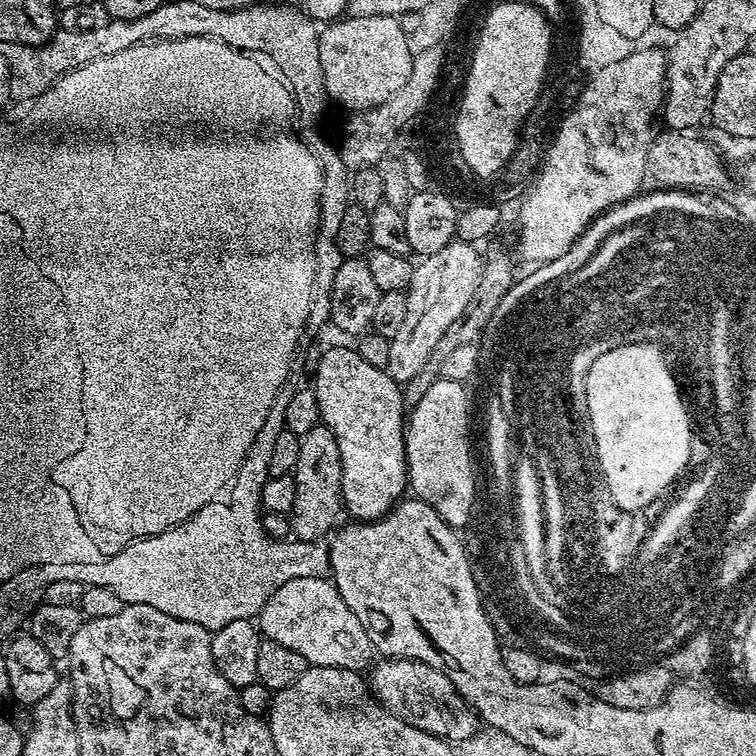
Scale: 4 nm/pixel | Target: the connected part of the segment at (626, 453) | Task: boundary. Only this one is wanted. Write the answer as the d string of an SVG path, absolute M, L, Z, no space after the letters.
M646 346L620 348L620 352L598 358L590 368L586 378L586 398L592 406L594 436L612 492L616 492L616 500L620 500L624 508L640 508L640 504L648 504L652 496L660 500L664 491L679 478L680 471L689 467L694 421L689 405L680 397L677 384L676 376L670 378L668 372L664 372L664 360Z

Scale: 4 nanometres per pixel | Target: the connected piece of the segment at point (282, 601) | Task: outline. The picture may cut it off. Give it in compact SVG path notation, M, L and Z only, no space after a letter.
M327 577L322 579L294 578L286 582L267 600L266 606L262 606L258 617L258 627L263 639L279 642L282 646L295 650L297 654L302 654L302 658L306 658L308 665L313 668L330 666L363 673L373 663L374 649L362 622L358 622L354 610L350 610L350 606L343 602L336 585Z

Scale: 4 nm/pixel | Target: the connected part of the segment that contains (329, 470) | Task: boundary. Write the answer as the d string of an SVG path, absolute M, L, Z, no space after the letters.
M323 422L300 437L294 475L298 494L294 494L294 506L290 513L291 535L298 540L319 540L327 537L337 527L336 519L342 516L344 499L342 498L342 454L339 450L338 438Z

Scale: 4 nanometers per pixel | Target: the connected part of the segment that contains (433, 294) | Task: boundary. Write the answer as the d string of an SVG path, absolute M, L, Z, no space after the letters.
M457 238L452 243L442 246L442 250L438 250L438 254L423 257L419 261L420 264L417 263L413 267L412 281L407 289L410 298L406 302L406 318L402 321L398 334L390 337L390 362L386 371L397 384L404 386L408 380L429 367L428 359L435 353L437 354L442 334L446 333L446 330L454 322L458 322L458 318L462 316L466 306L470 305L470 300L474 297L484 268L484 260L481 253L476 253L476 248L475 243Z

